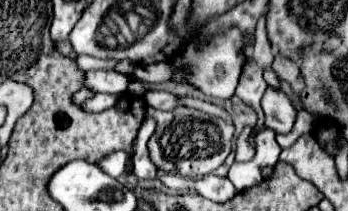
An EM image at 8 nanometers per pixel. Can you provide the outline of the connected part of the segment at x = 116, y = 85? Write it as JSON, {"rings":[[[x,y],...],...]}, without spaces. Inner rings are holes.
{"rings":[[[91,70],[85,72],[85,86],[89,86],[95,92],[107,92],[107,94],[123,94],[127,90],[129,78],[125,74],[119,74],[115,70]]]}

